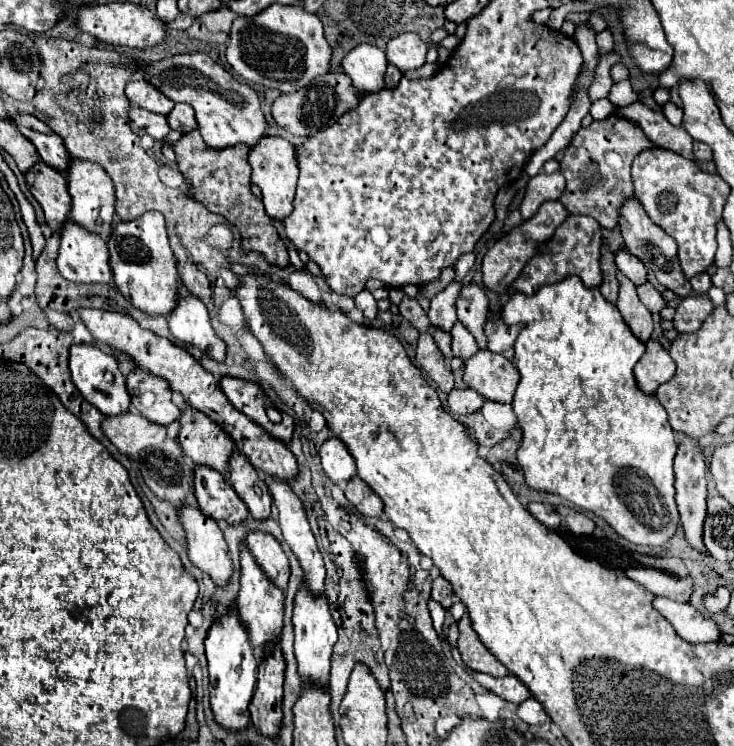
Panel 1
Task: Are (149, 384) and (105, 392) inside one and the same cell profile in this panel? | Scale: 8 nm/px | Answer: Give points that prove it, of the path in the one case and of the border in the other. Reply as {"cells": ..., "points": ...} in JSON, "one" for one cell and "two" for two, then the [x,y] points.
{"cells":"two","points":[[126,377],[126,386],[129,395],[131,396],[131,409]]}

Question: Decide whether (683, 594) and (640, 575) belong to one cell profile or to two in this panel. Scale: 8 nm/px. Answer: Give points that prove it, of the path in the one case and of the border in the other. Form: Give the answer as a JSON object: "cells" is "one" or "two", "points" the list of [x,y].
{"cells":"one","points":[[663,583]]}

